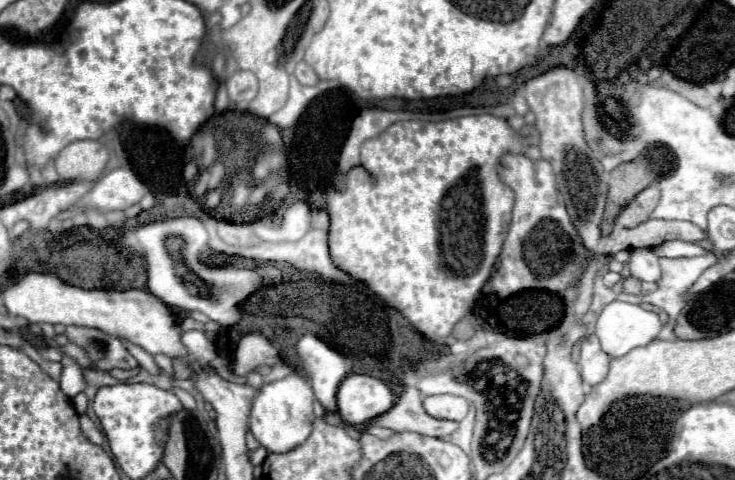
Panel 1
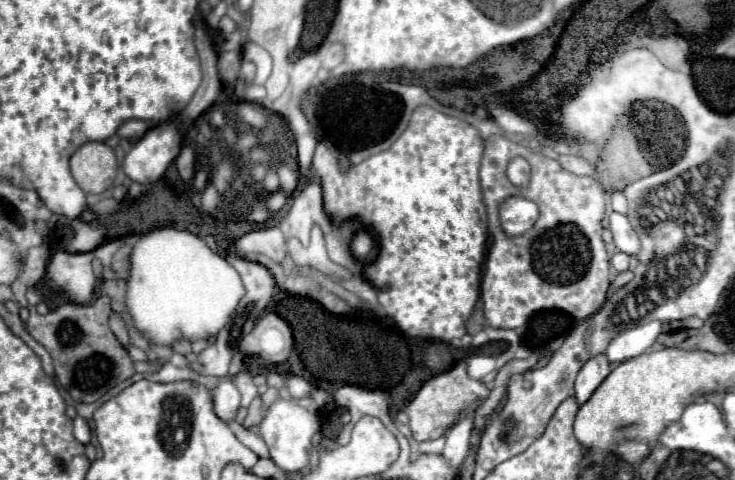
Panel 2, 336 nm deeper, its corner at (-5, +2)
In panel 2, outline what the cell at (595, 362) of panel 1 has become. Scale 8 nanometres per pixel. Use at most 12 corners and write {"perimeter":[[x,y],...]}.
{"perimeter":[[606,355],[592,357],[576,377],[576,401],[586,403],[610,373]]}

